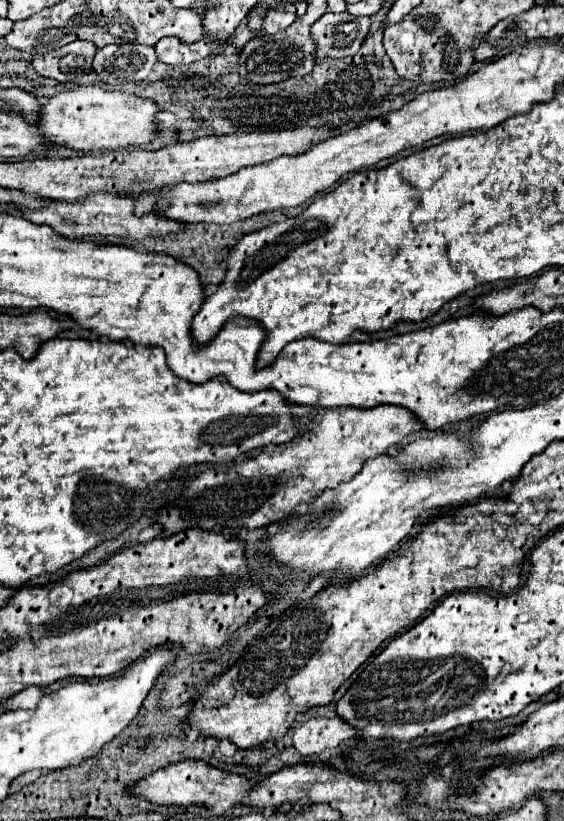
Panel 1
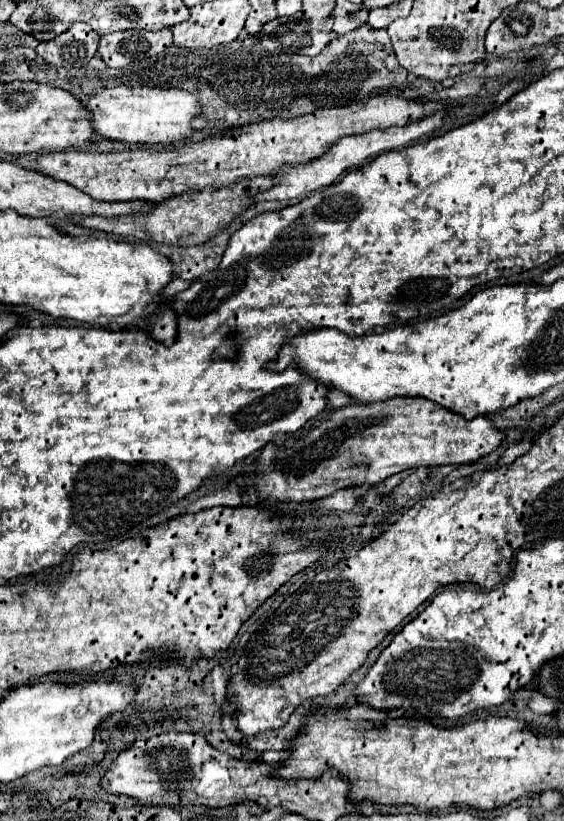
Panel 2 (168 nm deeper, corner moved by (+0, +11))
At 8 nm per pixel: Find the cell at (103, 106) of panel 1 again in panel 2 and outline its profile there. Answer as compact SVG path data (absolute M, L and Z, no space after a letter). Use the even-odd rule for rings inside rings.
M117 85L81 99L91 115L97 135L125 143L173 143L191 137L191 119L199 113L197 97L173 87L127 87Z

